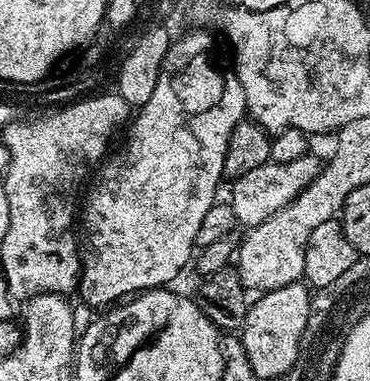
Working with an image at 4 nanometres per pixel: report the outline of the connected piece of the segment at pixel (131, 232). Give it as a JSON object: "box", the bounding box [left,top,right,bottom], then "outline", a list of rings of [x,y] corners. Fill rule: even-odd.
{"box":[78,28,247,308],"outline":[[[195,28],[192,34],[187,34],[183,39],[176,41],[169,48],[169,52],[163,61],[161,72],[157,76],[157,85],[153,87],[153,96],[144,106],[138,107],[139,114],[130,123],[131,135],[127,138],[127,143],[123,146],[123,155],[119,158],[119,163],[112,168],[111,174],[103,174],[99,178],[99,183],[91,190],[91,195],[86,195],[81,206],[81,234],[85,239],[85,249],[82,251],[83,272],[79,279],[78,297],[92,308],[105,308],[118,300],[134,296],[144,290],[158,290],[171,284],[176,277],[188,269],[193,258],[193,251],[197,246],[197,232],[201,232],[201,220],[205,220],[205,212],[216,205],[215,193],[219,190],[219,181],[224,181],[223,165],[225,164],[225,148],[229,144],[229,135],[233,133],[233,128],[237,128],[239,122],[244,121],[247,114],[245,104],[245,92],[235,75],[234,65],[223,63],[223,58],[219,54],[211,51],[212,31],[207,28]]]}

